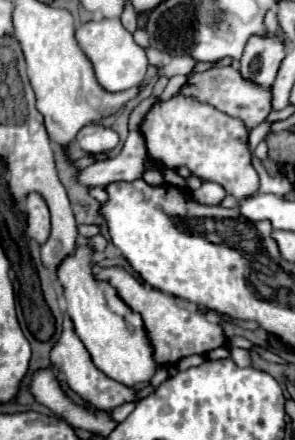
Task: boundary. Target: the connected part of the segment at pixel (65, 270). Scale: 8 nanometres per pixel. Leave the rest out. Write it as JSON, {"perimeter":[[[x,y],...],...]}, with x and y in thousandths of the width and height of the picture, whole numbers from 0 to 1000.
{"perimeter":[[[271,545],[258,568],[197,605],[190,627],[224,682],[224,714],[332,841],[427,877],[502,868],[536,841],[536,827],[522,827],[522,791],[508,791],[508,764],[495,764],[495,745],[481,745],[481,718],[400,673],[386,650],[319,627],[319,577],[298,545]]]}

